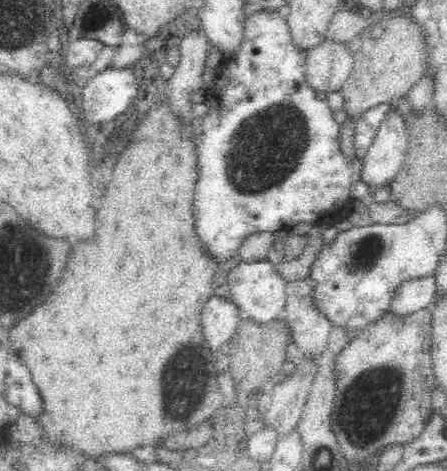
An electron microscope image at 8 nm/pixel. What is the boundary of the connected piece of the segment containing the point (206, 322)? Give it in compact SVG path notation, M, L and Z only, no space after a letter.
M213 294L213 298L209 298L203 306L202 314L201 330L205 344L211 352L215 352L237 330L239 315L236 305L231 299L217 298L217 295Z

